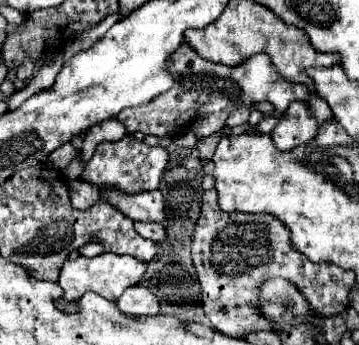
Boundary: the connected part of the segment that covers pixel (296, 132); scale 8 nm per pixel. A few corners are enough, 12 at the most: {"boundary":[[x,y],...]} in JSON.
{"boundary":[[293,102],[271,130],[279,150],[293,150],[317,134],[305,102]]}

